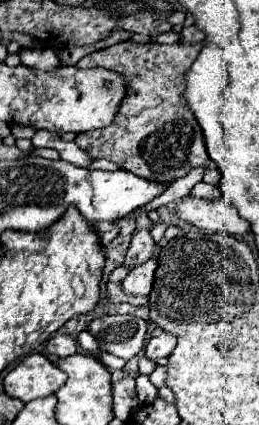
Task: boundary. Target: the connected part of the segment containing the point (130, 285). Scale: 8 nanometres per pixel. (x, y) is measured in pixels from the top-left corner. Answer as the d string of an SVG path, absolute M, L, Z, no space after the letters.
M150 257L146 263L134 267L128 277L122 281L122 287L126 293L132 295L148 295L152 289L152 281L154 281L154 271L158 267L158 259Z

